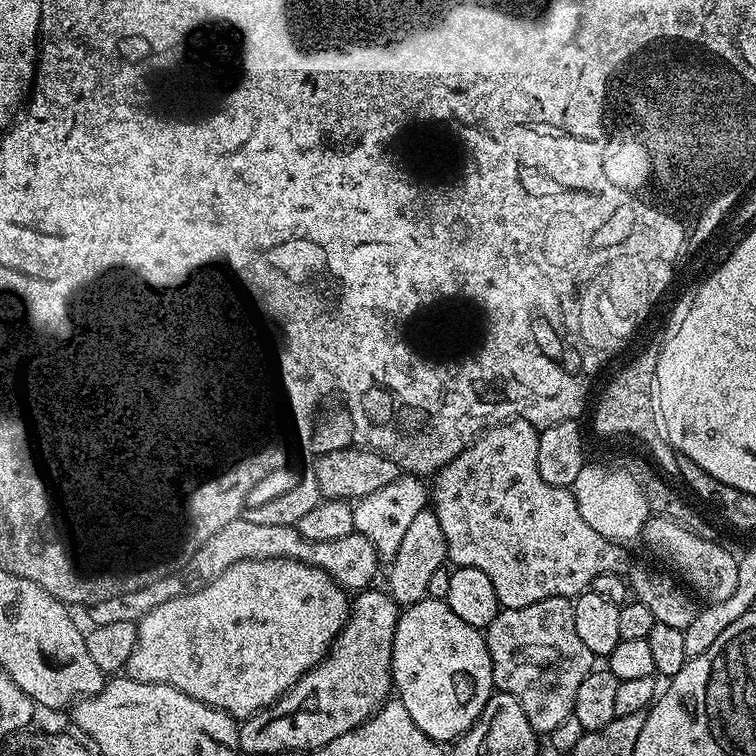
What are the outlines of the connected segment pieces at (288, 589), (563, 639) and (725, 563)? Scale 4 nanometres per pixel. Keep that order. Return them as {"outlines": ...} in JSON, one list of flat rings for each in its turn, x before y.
{"outlines":[[[243,560,230,566,216,579,201,583,199,586,201,588,196,588,193,592,192,589,185,591,183,596,172,598,170,602,164,602,162,606,156,606,154,610,150,610,150,614,146,614,138,621,136,645,126,665,126,676,127,679,138,682,174,686,178,690,182,690,182,694,186,694,206,706,212,706,228,713,237,722,243,722,249,716,254,716,264,708,270,707,285,692,289,692,315,664,319,664,327,656,329,648,336,642,336,635,344,629,344,624,348,621,349,593,336,581,331,580,327,572,323,572,321,568,311,568,309,564,303,564,297,560]],[[555,596,542,598,542,602,534,602,534,606,501,608,494,622,490,622,486,629,492,663,492,683,499,691,509,692,514,694,514,698,518,698,522,710,526,710,530,726,538,734,551,734,555,728,562,726,562,722,566,722,566,718,574,710,574,698,578,695,578,686,582,686,582,678,586,678,594,670,592,652,586,650,574,627,572,605,573,601,569,597]],[[649,515,644,528,641,530,639,539,656,556,661,556,667,567,697,597,705,596,703,599,708,602,715,602,722,598,730,598,734,594,734,586,738,586,739,559,731,556,726,549,716,540,707,540,690,530,686,530,678,522,674,522,665,516]]]}

